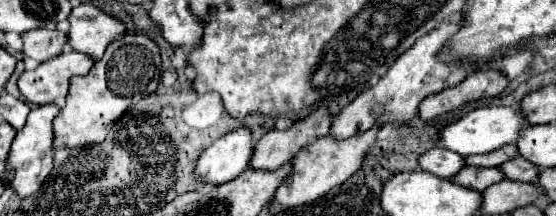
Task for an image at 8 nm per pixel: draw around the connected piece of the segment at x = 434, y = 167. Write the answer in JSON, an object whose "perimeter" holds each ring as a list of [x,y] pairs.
{"perimeter":[[[433,148],[419,158],[419,166],[421,170],[431,172],[435,176],[453,178],[457,172],[465,168],[465,156],[447,148]]]}

